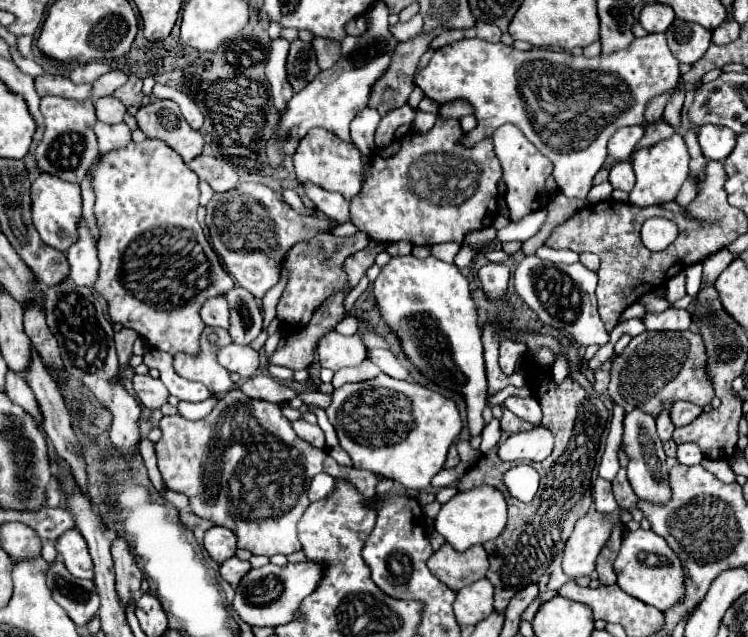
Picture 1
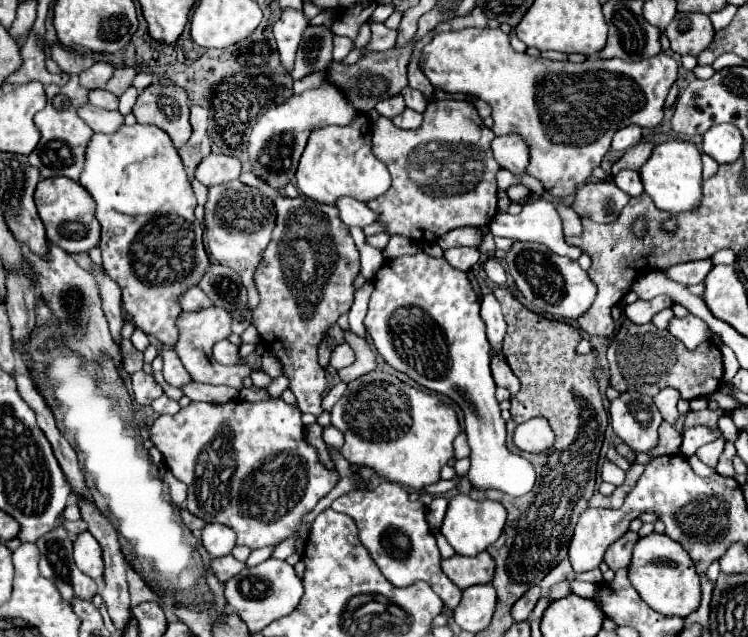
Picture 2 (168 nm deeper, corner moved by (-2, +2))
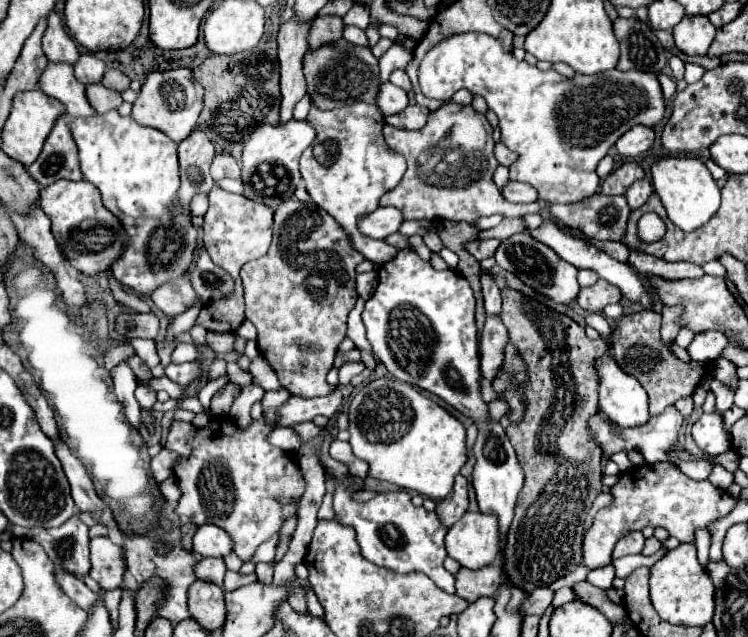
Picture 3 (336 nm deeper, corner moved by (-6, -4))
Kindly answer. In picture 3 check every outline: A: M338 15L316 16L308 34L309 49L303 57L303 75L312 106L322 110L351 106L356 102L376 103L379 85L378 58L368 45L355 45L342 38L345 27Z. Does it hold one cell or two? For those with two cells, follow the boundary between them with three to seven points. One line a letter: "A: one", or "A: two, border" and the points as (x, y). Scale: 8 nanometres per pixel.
A: two, border (341, 38), (339, 37), (330, 42), (323, 42), (316, 48), (309, 49)

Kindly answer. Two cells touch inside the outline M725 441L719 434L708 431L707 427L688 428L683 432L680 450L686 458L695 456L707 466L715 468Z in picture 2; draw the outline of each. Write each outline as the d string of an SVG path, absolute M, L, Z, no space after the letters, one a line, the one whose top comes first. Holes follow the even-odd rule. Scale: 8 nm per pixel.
M707 427L688 428L682 435L681 454L688 459L694 457L698 448L714 442L718 436L719 434L708 431Z
M719 435L714 442L698 448L695 455L696 459L701 460L701 462L704 462L709 467L715 468L718 464L719 456L721 456L724 450L725 441L726 439Z

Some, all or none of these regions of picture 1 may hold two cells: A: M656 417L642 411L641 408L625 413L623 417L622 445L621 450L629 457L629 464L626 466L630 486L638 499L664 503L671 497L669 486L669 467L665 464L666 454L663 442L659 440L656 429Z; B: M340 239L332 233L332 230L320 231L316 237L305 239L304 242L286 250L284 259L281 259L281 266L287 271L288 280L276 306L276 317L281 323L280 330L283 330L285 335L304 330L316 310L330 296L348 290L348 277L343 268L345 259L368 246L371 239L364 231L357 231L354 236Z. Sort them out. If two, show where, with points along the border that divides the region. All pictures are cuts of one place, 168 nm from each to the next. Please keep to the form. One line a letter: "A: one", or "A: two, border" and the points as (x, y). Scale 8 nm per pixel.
A: one
B: one

